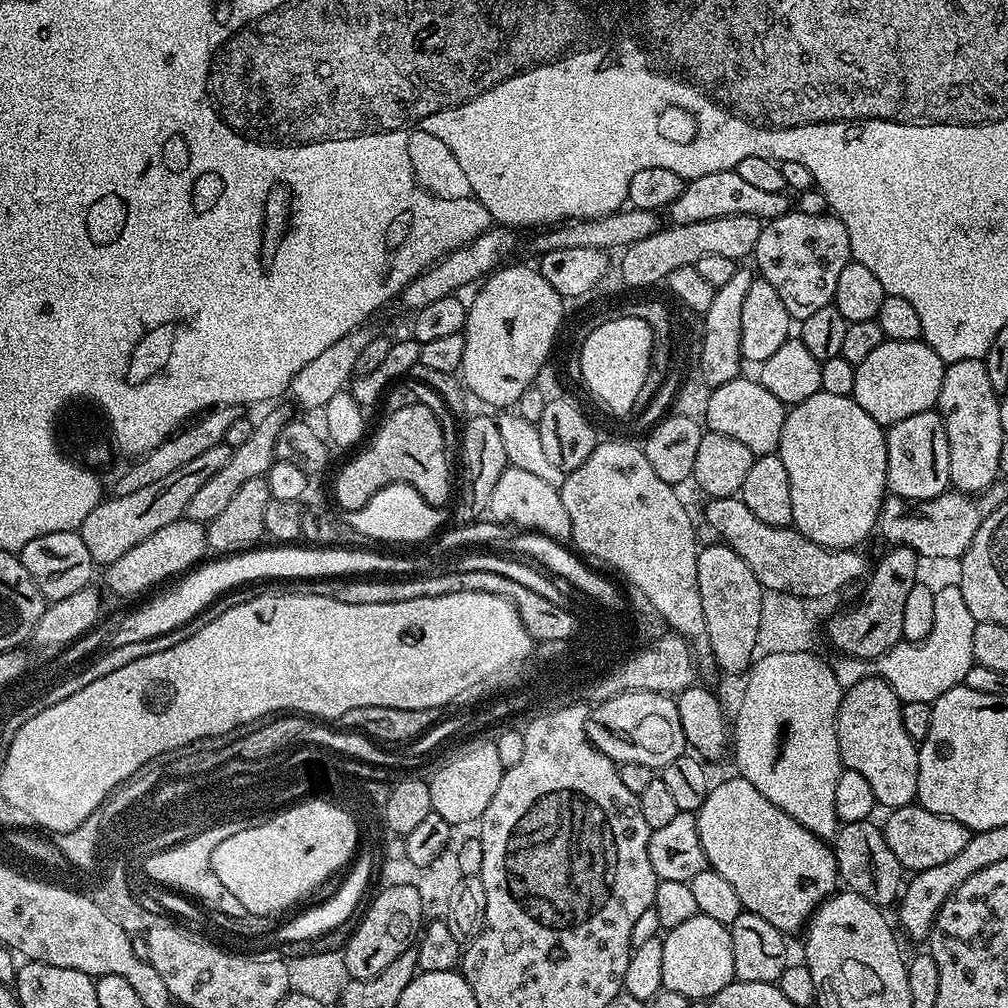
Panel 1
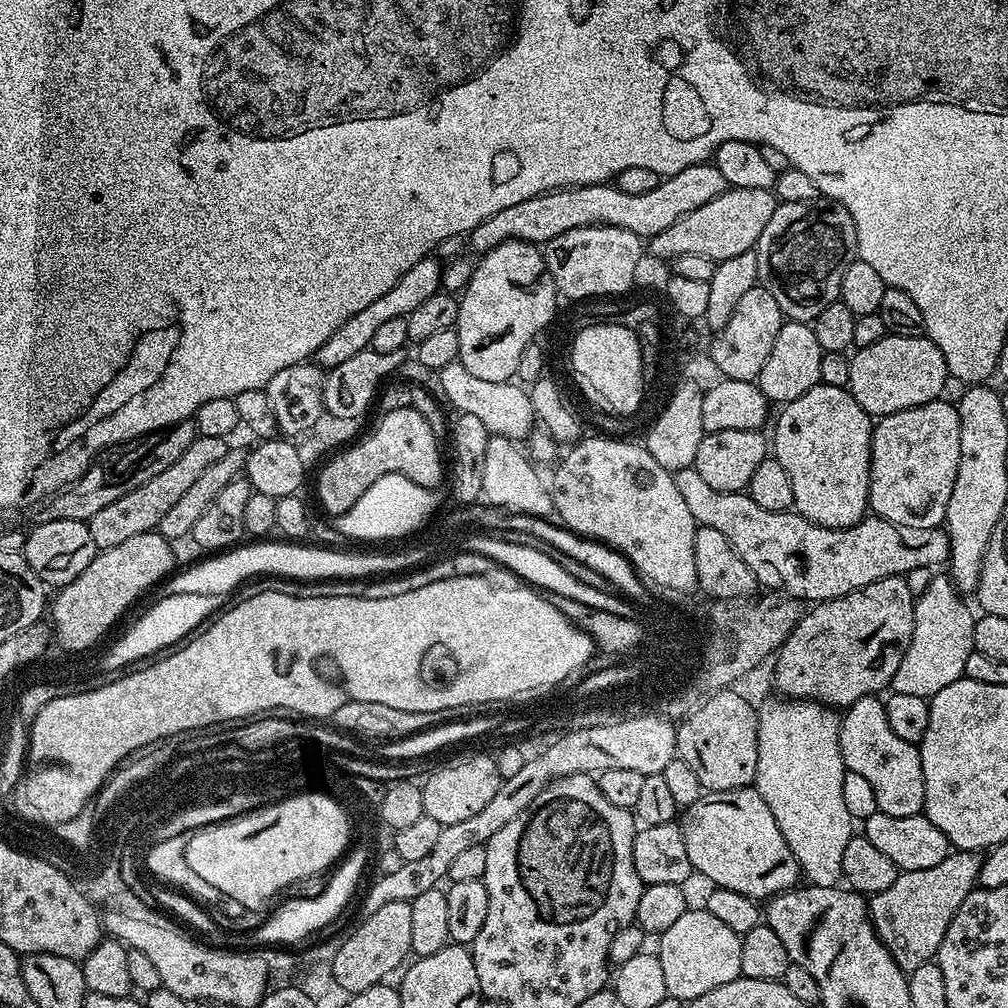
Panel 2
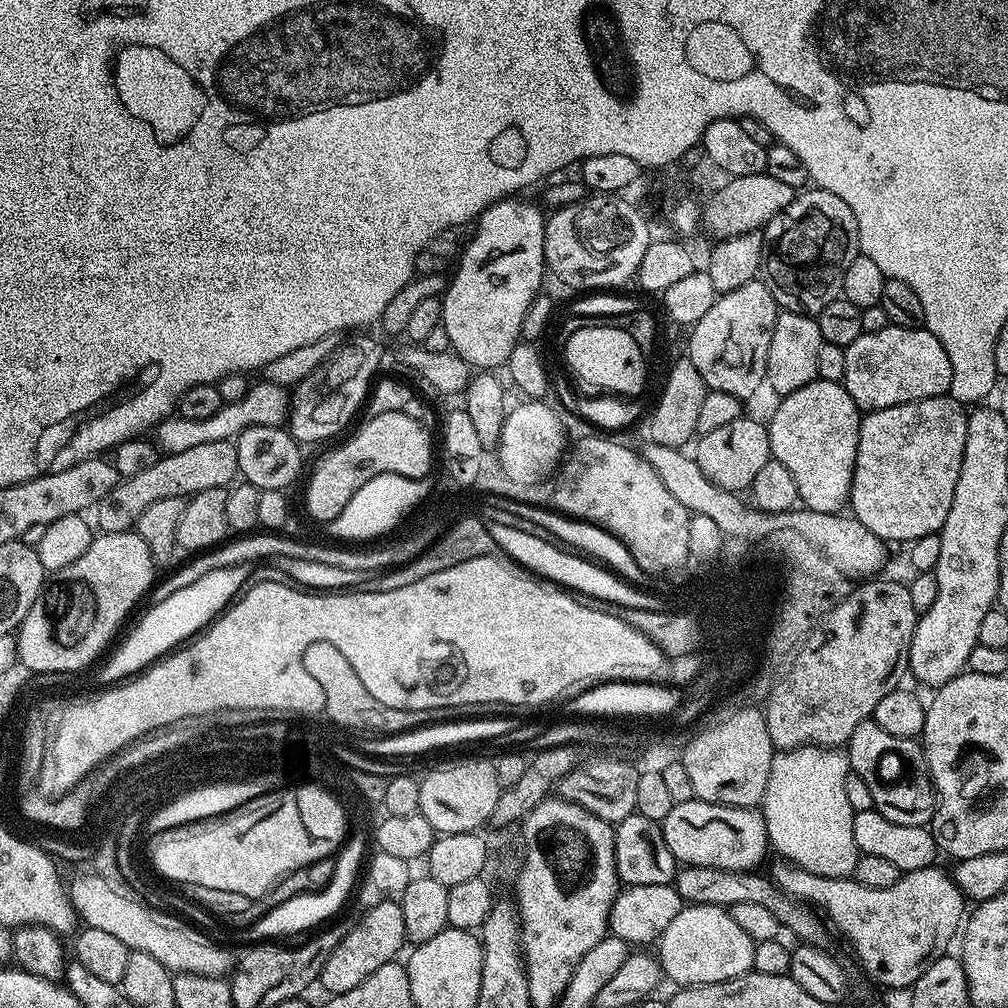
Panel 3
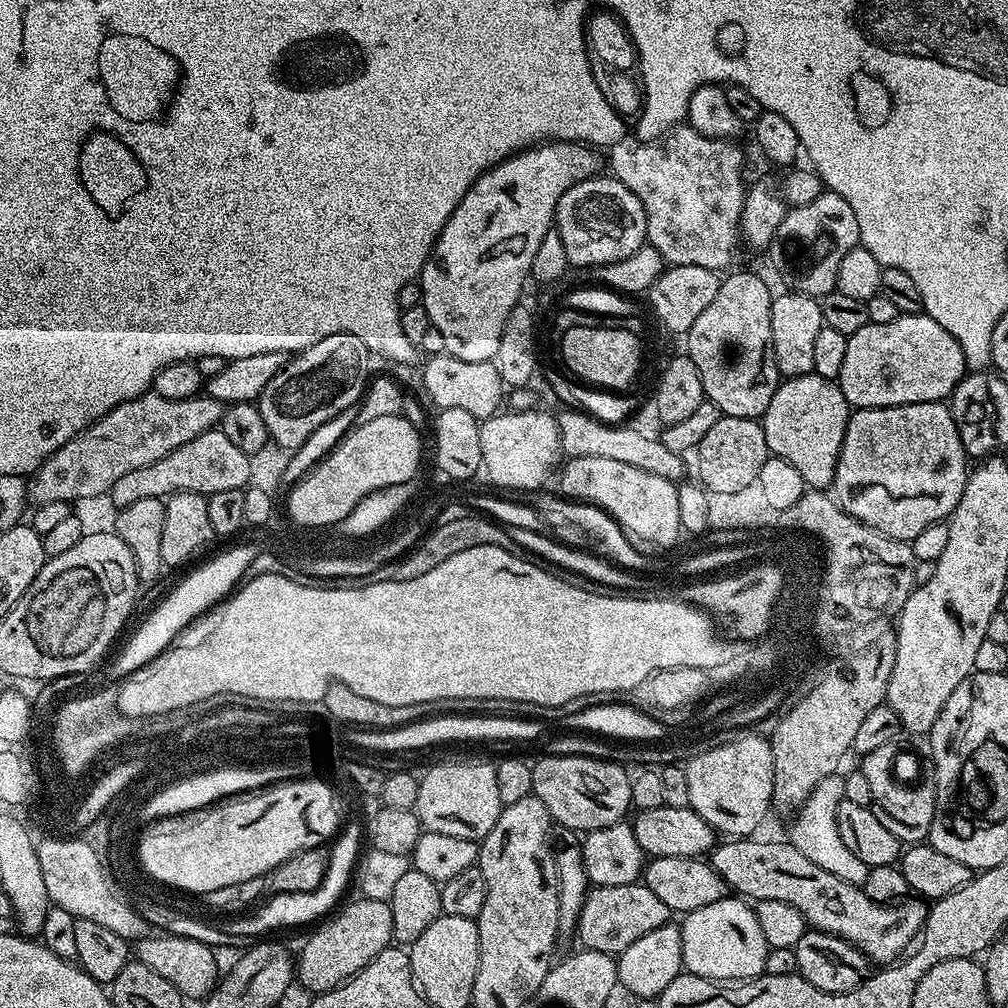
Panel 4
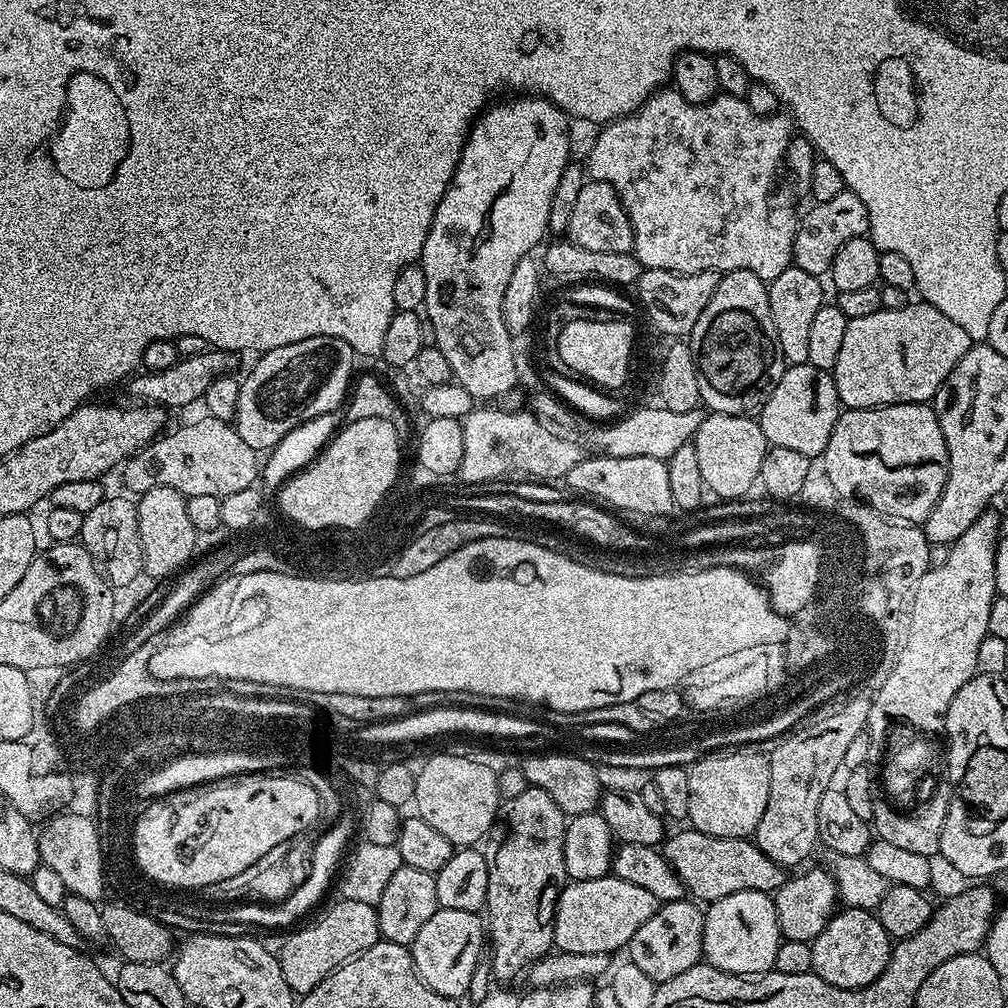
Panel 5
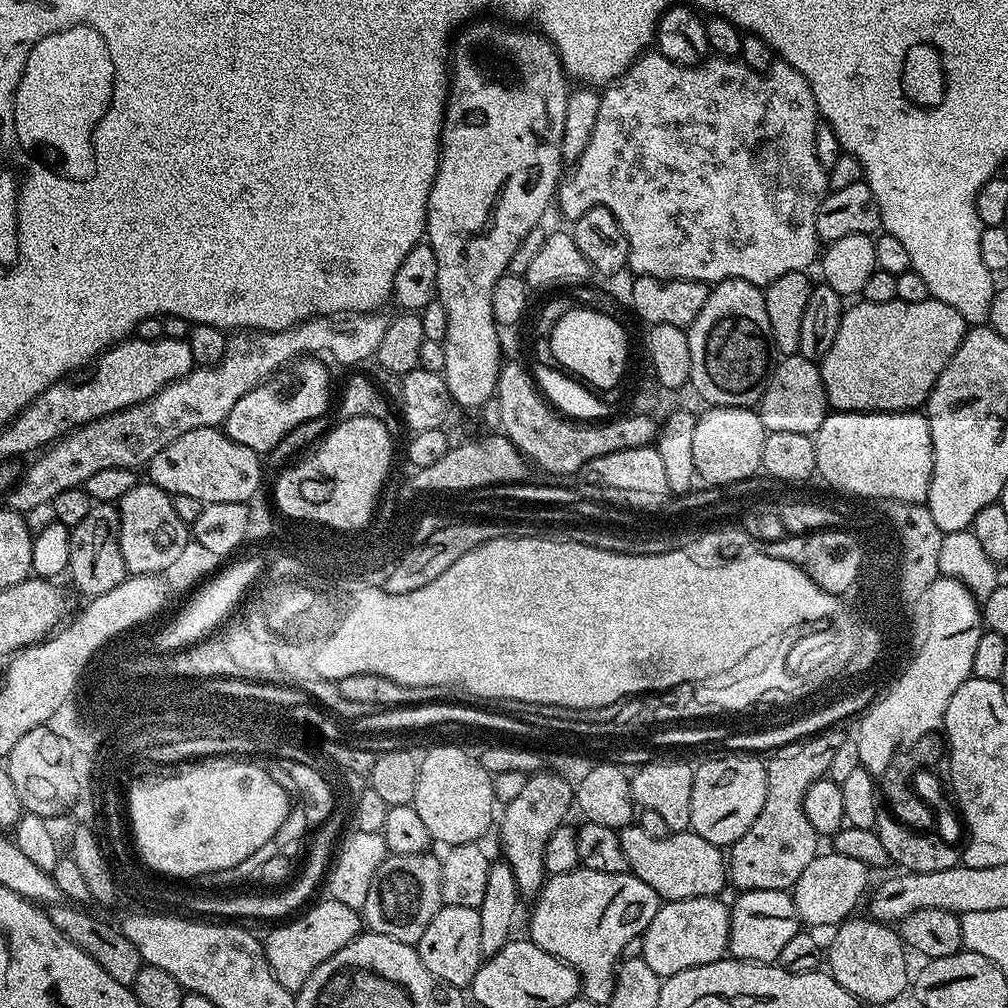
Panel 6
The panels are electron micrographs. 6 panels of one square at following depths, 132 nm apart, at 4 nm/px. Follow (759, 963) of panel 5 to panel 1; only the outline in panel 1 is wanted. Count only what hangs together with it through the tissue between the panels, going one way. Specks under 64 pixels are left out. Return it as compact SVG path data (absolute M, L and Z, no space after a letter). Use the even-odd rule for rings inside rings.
M697 914L682 926L667 929L662 936L663 991L682 994L690 1002L707 1001L736 979L734 946L729 925Z

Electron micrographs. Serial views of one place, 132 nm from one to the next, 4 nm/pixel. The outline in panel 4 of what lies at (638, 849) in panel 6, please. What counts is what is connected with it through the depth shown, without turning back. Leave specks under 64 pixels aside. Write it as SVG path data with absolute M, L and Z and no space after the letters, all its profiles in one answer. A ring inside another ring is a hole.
M728 838L723 841L725 844L717 843L710 853L714 870L718 870L733 893L752 902L790 902L794 910L804 915L805 925L850 942L876 966L887 966L901 959L923 929L928 908L919 899L908 898L895 906L879 904L866 898L861 885L842 882L830 870L822 870L822 866L810 862L790 842L756 839Z

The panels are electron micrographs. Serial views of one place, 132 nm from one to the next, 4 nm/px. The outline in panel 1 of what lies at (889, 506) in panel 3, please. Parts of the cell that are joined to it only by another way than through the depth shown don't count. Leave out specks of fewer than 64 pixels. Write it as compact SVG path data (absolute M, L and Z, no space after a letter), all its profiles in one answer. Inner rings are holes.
M933 410L914 414L910 418L902 418L902 422L891 425L887 429L886 435L886 470L888 471L887 491L893 497L901 501L912 500L919 502L922 500L933 500L949 491L950 488L950 442L946 438L946 426L940 417L939 411Z

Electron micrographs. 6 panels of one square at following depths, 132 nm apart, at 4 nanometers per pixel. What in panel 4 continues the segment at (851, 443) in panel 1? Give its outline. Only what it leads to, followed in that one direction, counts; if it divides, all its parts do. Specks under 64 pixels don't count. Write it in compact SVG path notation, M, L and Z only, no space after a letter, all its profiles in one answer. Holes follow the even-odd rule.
M815 374L785 379L766 406L762 423L768 451L782 458L802 474L805 485L812 490L824 490L831 485L836 473L838 454L850 415L850 406L839 383Z

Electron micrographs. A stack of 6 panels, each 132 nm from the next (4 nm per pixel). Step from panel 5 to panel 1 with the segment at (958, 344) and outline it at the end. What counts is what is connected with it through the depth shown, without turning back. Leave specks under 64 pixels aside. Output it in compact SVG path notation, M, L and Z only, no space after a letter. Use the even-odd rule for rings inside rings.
M887 338L872 353L856 365L852 399L882 426L891 426L914 414L930 412L936 408L936 399L942 390L945 362L934 354L923 339L898 342Z

